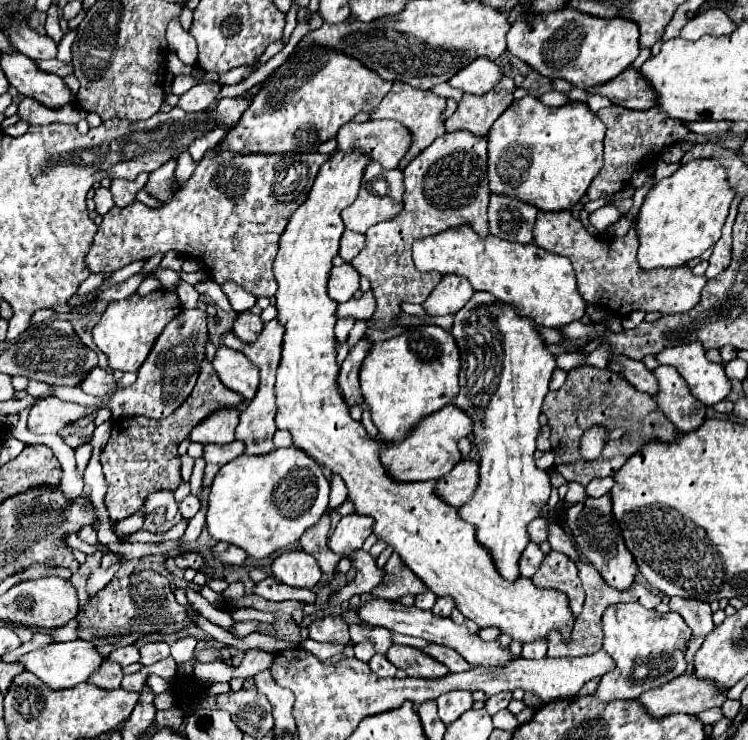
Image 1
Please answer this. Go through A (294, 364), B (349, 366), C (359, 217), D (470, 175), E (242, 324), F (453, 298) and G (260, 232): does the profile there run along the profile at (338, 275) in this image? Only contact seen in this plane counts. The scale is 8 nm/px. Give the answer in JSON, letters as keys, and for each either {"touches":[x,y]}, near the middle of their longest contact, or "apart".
{"A":{"touches":[326,288]},"B":"apart","C":"apart","D":{"touches":[355,269]},"E":"apart","F":"apart","G":"apart"}

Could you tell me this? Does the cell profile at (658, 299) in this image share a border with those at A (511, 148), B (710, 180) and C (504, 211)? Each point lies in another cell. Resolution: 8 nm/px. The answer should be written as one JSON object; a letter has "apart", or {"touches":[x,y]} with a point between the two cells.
{"A":{"touches":[556,210]},"B":{"touches":[653,267]},"C":{"touches":[533,226]}}

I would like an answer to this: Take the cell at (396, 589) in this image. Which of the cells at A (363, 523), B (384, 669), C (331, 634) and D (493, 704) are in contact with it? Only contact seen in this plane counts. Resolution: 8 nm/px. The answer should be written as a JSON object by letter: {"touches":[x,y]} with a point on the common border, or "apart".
{"A":"apart","B":"apart","C":"apart","D":"apart"}

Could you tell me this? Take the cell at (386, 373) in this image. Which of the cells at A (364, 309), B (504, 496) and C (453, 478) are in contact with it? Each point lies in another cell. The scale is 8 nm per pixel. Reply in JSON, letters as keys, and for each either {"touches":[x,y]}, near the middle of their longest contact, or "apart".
{"A":"apart","B":{"touches":[460,364]},"C":"apart"}

